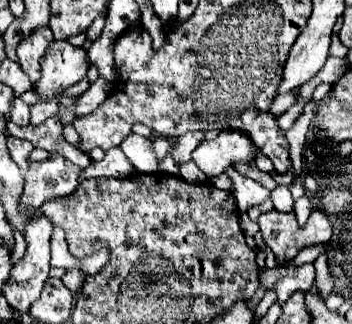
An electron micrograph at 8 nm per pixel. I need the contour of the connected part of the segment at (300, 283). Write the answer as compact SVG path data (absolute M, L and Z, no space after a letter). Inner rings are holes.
M305 263L299 267L283 267L283 269L263 269L259 273L261 283L267 289L277 291L277 301L285 303L295 291L309 291L315 283L315 267L313 263Z

